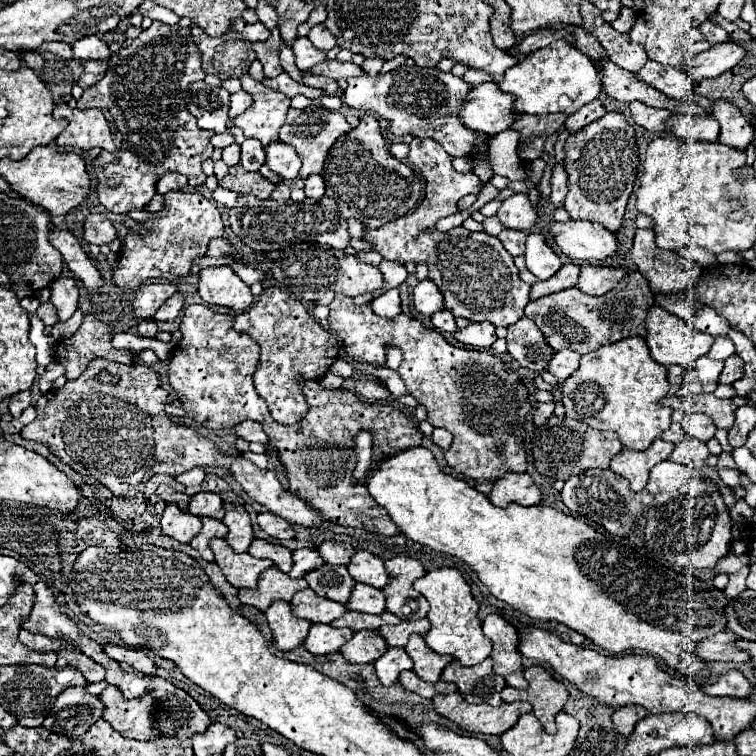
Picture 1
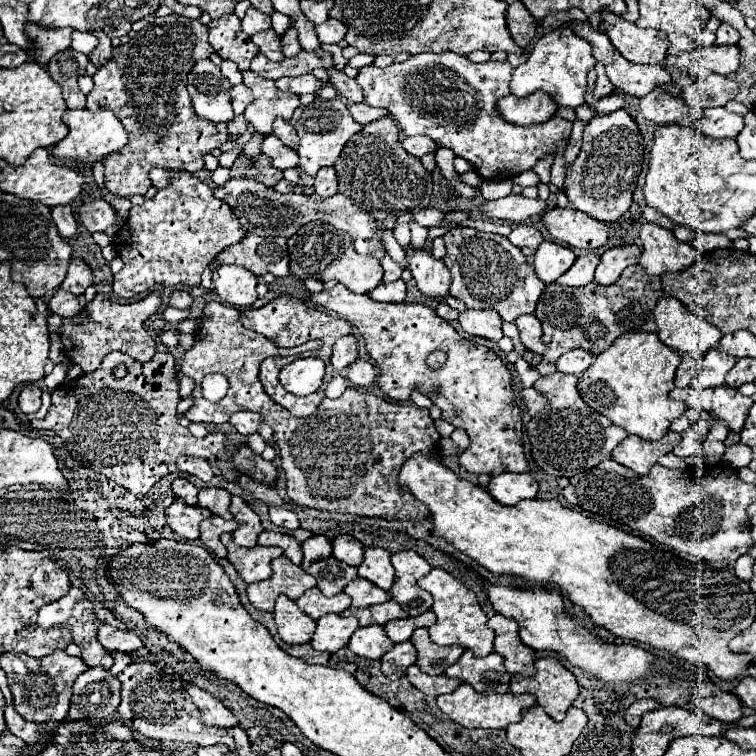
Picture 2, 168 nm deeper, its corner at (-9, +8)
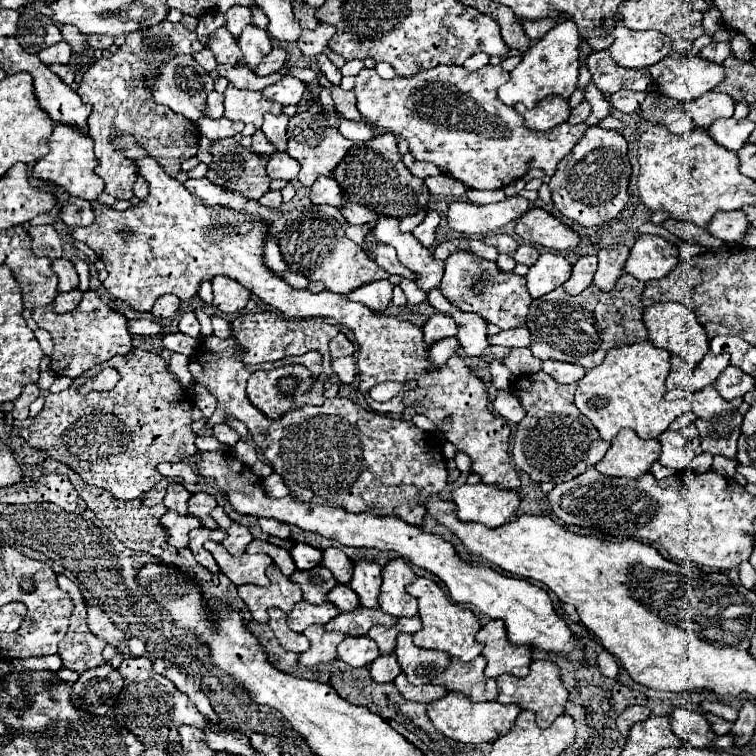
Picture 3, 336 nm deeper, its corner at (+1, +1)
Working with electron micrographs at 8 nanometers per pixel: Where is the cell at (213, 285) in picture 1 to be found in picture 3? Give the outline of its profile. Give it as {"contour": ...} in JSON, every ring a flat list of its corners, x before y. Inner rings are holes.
{"contour":[[222,275,212,279,212,289,214,289,214,301,212,301,212,305,216,309,220,309,222,313,230,313,230,315,240,313,246,307,250,295,252,295,238,281,234,281,230,277,222,277]]}

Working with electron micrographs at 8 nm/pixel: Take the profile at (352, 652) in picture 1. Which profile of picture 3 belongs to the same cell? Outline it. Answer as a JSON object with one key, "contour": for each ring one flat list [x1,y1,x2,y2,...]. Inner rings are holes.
{"contour":[[346,637,338,645,338,659,352,667,366,667,378,655,378,645,370,637]]}

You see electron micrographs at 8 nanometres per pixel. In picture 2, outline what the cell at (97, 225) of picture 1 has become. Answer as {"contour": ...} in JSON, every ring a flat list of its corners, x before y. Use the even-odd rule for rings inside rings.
{"contour":[[92,198,92,200,84,202,78,208,78,216,80,216,80,222,86,226,86,230,92,234,108,230,108,226,112,226,116,220,112,206,108,202,104,202,102,198]]}

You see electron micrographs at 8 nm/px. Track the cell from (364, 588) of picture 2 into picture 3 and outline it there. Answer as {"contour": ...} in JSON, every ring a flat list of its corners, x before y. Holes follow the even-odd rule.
{"contour":[[336,585,328,593,328,601,334,603,340,611,354,611,360,605,358,603,358,595,348,585]]}

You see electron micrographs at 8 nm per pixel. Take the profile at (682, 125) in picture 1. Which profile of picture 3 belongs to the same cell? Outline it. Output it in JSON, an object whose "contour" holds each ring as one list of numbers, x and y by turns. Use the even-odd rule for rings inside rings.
{"contour":[[716,119,710,127,706,127,706,133,722,147,730,151,738,151,752,133,754,123,750,119]]}

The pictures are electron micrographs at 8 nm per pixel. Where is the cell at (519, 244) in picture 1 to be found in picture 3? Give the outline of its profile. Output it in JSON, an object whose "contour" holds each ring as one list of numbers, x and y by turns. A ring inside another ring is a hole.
{"contour":[[528,243,528,245,518,245,518,251,514,251,514,261,516,263,524,263,524,265,530,265,530,263,534,263,536,259,538,259,538,249,536,249,536,245,532,245,532,243]]}

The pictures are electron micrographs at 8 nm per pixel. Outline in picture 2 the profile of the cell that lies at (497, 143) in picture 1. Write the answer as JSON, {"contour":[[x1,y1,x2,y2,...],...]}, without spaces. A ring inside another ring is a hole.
{"contour":[[528,170,528,172,522,172,522,174,514,176,512,182,514,182,514,184,520,184,520,186,536,186,536,184,540,182,540,178,536,176,534,170]]}

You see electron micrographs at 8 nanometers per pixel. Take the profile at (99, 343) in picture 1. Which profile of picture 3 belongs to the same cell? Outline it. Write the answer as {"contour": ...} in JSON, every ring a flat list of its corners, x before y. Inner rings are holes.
{"contour":[[86,291,80,305,64,315,52,311,50,305,38,307,32,319,40,329,46,329,54,341,54,353,50,359,50,369,56,375,66,375,72,379,82,377,88,369,98,363,108,361,114,355,128,355,132,351,132,335,128,331,128,319,122,313,108,309,94,291]]}

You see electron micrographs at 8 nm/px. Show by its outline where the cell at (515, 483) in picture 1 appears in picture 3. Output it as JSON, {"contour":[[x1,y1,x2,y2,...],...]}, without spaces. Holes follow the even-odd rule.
{"contour":[[476,483,456,489,454,503,458,505,458,517,468,517,466,521,478,521,486,527,500,527,514,517,520,497,512,489]]}

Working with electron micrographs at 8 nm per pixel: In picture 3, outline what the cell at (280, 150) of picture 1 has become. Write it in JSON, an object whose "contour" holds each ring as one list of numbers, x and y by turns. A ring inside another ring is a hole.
{"contour":[[264,115,264,125,262,131,266,135,266,139,270,139,270,143,278,149,284,151,286,149,286,125,288,125,288,115]]}

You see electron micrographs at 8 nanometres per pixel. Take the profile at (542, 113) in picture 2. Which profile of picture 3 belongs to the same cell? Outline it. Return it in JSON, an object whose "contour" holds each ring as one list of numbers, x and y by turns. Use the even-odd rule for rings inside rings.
{"contour":[[550,95,542,101,538,101,532,109,526,109,522,105,514,107,524,117,524,127,532,131,548,131,560,123,564,123,570,115,568,101,562,101,558,95]]}

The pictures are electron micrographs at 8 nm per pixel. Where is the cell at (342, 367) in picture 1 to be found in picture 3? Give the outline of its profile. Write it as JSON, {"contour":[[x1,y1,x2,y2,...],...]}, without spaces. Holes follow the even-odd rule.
{"contour":[[338,333,332,341,330,341,330,357,332,359,338,359,338,357,348,357,354,353,354,347,352,343,346,339,346,335]]}

